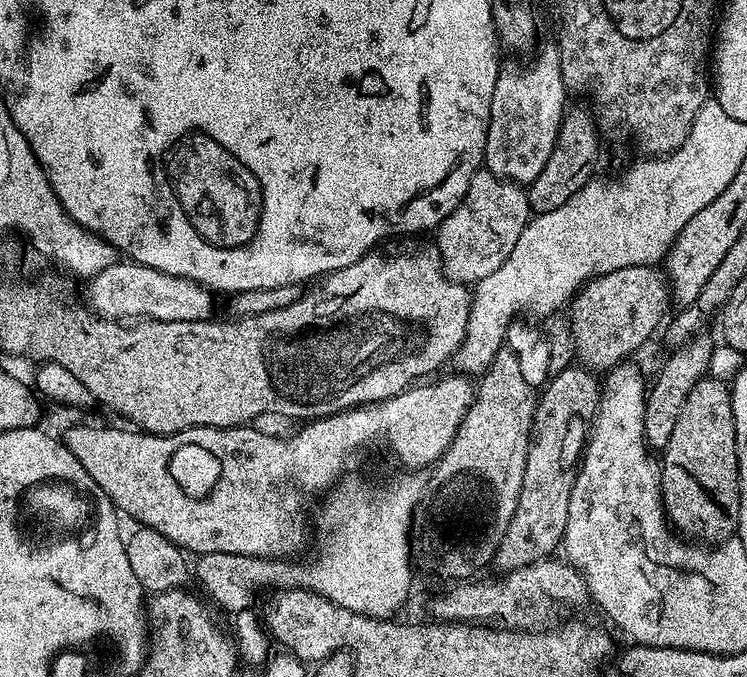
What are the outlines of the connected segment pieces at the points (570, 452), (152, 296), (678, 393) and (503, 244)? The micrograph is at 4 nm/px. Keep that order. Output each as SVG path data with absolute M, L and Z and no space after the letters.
M583 366L568 367L547 382L548 389L545 392L543 389L536 401L532 437L528 443L526 474L522 474L522 494L518 498L514 518L510 518L510 526L506 526L506 534L496 551L495 567L500 567L505 573L549 559L555 553L552 551L561 547L566 530L566 514L570 510L570 490L576 481L580 457L584 455L584 445L588 443L590 422L596 419L596 411L600 408L601 381Z
M118 260L100 274L91 277L87 284L87 303L104 319L202 321L211 319L213 315L214 293L211 288L129 260Z
M697 334L686 344L679 345L676 352L660 370L660 377L647 389L644 405L644 437L649 449L663 450L666 442L670 442L670 434L674 434L674 425L678 422L678 414L682 414L682 406L690 395L690 390L698 386L698 382L709 375L708 367L714 341L705 334Z
M481 170L470 178L470 186L466 186L466 194L462 202L448 217L440 223L440 227L435 229L434 243L440 251L440 261L444 267L444 273L451 280L461 282L466 286L475 285L476 281L486 278L486 274L494 274L506 258L510 258L510 250L514 250L514 242L518 242L518 237L522 230L528 225L530 219L530 209L528 206L527 191L521 185L513 184L510 180L499 180L493 172Z

